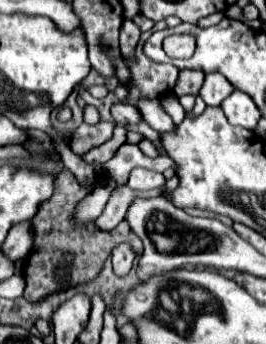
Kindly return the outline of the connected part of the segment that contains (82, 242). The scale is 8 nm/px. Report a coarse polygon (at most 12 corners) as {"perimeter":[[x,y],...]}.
{"perimeter":[[69,170],[33,218],[25,298],[91,280],[123,242],[141,240],[123,220],[109,232],[75,226],[87,194]]}

